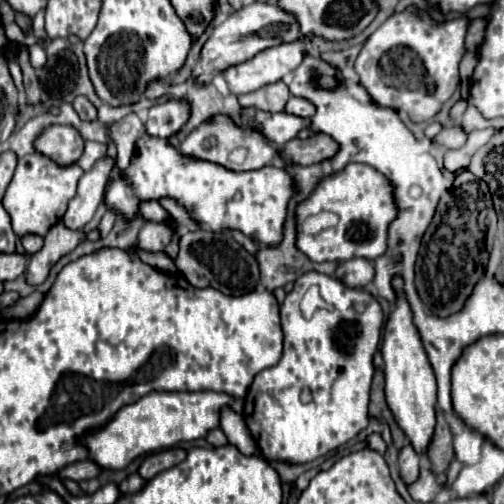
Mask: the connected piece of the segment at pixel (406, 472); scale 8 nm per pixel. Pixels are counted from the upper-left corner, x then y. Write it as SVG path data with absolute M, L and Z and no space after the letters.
M406 444L402 450L400 450L400 476L406 484L414 482L418 478L418 462L420 462L420 456L418 452L412 448L412 444Z

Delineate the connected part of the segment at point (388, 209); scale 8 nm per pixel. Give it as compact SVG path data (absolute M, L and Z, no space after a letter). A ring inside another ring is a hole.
M348 164L340 172L324 176L316 190L296 206L296 248L312 262L344 262L352 258L374 260L386 252L386 232L394 216L396 208L392 202L392 188L386 184L386 178L378 176L378 172L366 164ZM324 210L338 214L338 224L320 230L318 234L304 234L302 222Z

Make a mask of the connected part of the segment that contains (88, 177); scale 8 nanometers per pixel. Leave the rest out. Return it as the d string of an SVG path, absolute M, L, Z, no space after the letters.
M104 158L98 162L90 172L84 172L84 176L78 182L78 192L70 200L66 214L62 216L62 224L68 230L82 230L84 224L88 224L102 202L104 186L108 180L108 172L112 170L112 160Z

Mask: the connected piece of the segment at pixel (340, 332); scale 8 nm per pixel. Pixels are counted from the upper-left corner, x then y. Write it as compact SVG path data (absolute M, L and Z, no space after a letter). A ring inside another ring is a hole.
M308 272L308 274L302 274L294 282L294 290L286 296L284 304L280 306L280 318L282 318L282 332L284 332L282 358L276 366L266 368L260 374L256 374L244 398L242 416L246 420L246 426L250 428L250 434L254 436L256 444L260 446L266 458L292 462L292 464L304 464L348 442L350 438L354 438L360 430L368 426L368 418L370 418L368 396L370 396L370 384L372 384L372 374L374 374L372 358L380 342L384 316L382 316L382 308L378 300L370 292L360 290L360 288L348 288L340 280L326 274ZM310 286L320 288L320 296L326 300L326 304L332 304L332 310L318 310L310 320L306 320L300 312L300 300ZM304 390L312 394L308 402L302 400Z

